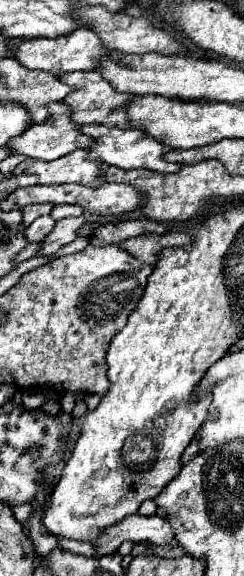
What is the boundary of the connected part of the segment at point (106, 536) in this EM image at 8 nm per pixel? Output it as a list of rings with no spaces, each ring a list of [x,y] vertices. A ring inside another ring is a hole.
[[[134,514],[130,518],[124,518],[124,522],[116,522],[110,526],[110,530],[102,530],[102,538],[94,544],[96,558],[114,554],[118,546],[124,542],[152,542],[158,546],[176,546],[174,530],[166,518],[160,516],[140,516]]]

